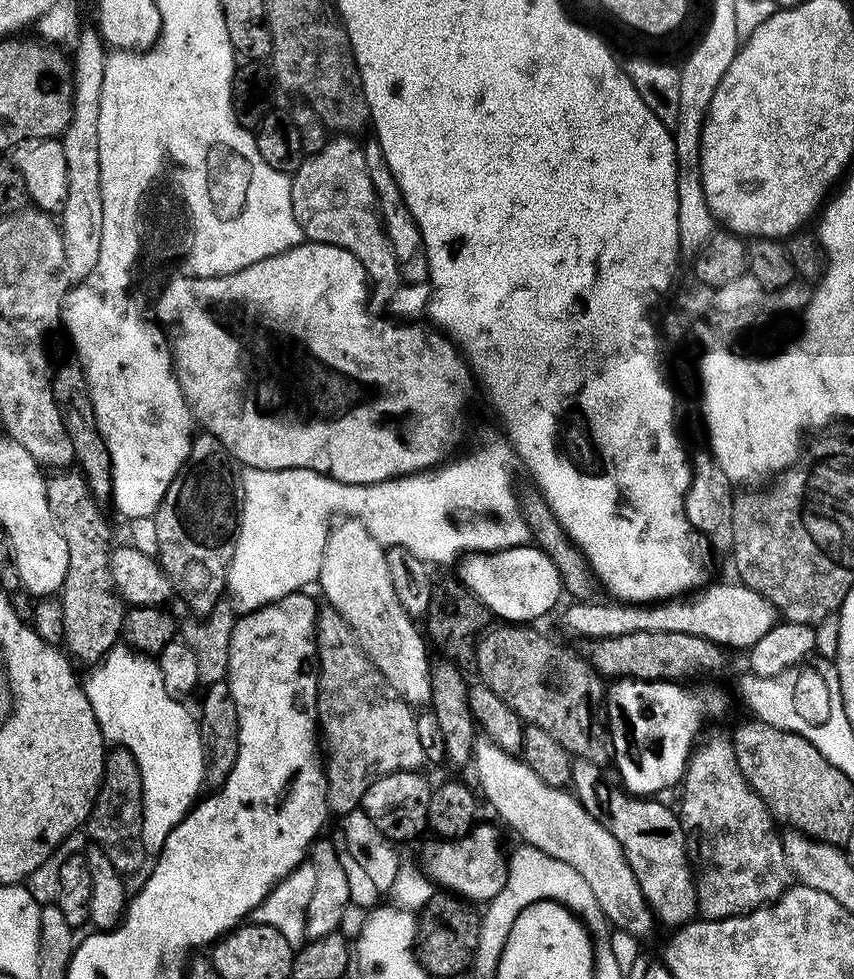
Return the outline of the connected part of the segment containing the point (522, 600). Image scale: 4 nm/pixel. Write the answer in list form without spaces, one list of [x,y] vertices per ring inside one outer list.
[[[532,542],[519,544],[501,552],[470,552],[459,561],[458,579],[484,603],[493,617],[517,626],[540,620],[562,597],[557,566]]]

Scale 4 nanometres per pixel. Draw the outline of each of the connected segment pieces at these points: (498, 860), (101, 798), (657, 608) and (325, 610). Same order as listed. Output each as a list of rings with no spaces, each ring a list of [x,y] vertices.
[[[482,822],[470,835],[441,843],[430,860],[430,868],[428,866],[431,879],[439,887],[455,892],[470,902],[488,903],[502,890],[508,873],[507,855],[500,850],[499,836],[494,827]]]
[[[113,747],[104,758],[104,777],[100,780],[96,804],[88,815],[86,829],[88,828],[89,834],[92,835],[91,843],[102,849],[116,872],[136,872],[140,863],[146,859],[144,843],[140,841],[143,817],[144,791],[138,764],[125,748]]]
[[[739,582],[710,584],[687,598],[673,598],[647,606],[623,602],[598,603],[569,603],[569,608],[564,612],[565,630],[584,640],[614,638],[618,634],[635,632],[677,632],[701,636],[729,649],[750,650],[778,623],[776,607],[762,598],[762,594]]]
[[[327,606],[319,609],[316,617],[316,653],[318,655],[318,691],[316,693],[316,714],[318,732],[322,737],[322,756],[326,761],[326,775],[330,789],[330,804],[345,814],[351,814],[361,807],[368,788],[380,776],[391,772],[415,772],[426,764],[422,743],[416,729],[413,705],[399,696],[386,682],[371,658],[364,652],[360,639],[354,630],[338,614],[338,610]]]

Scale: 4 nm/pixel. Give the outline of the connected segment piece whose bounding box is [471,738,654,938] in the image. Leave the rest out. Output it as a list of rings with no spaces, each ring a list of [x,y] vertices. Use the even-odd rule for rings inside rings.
[[[487,738],[477,739],[472,745],[471,763],[476,764],[475,783],[483,799],[492,803],[493,810],[521,836],[519,839],[550,854],[550,858],[558,858],[558,862],[566,862],[566,866],[574,866],[594,890],[609,925],[644,938],[654,925],[654,917],[618,838],[608,827],[595,820],[570,791],[548,786],[523,759],[511,756]]]

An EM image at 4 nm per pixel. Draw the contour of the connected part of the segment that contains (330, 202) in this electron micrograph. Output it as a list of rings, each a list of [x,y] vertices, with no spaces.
[[[348,134],[333,135],[320,153],[304,159],[300,168],[291,173],[294,218],[300,223],[305,241],[336,244],[342,250],[350,250],[350,254],[354,254],[364,267],[375,291],[377,288],[384,295],[387,311],[397,321],[419,321],[416,319],[426,312],[423,289],[409,284],[400,272],[398,258],[394,258],[394,250],[384,233],[381,213],[375,212],[378,208],[376,188],[370,182],[364,148],[352,140],[355,139]]]

